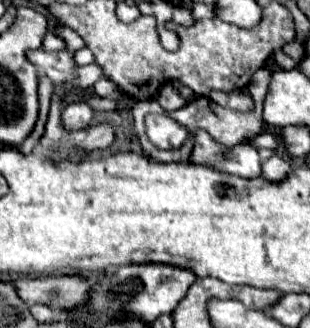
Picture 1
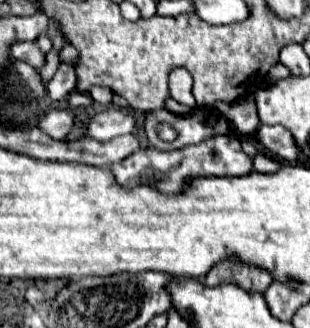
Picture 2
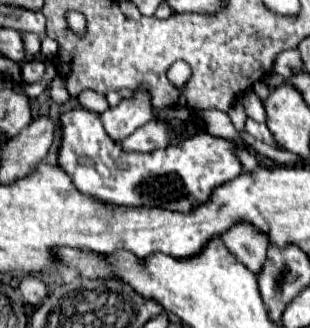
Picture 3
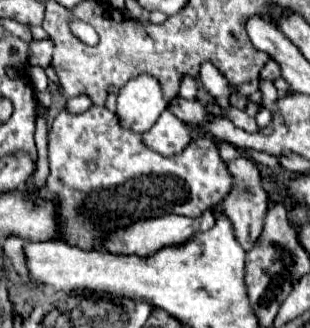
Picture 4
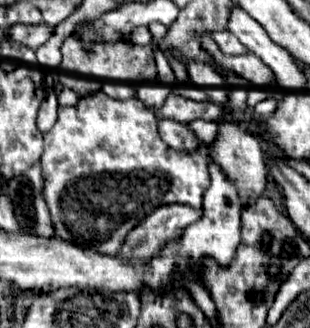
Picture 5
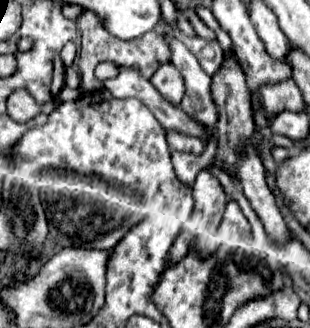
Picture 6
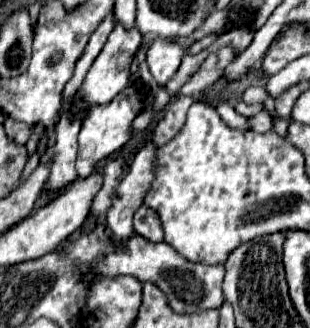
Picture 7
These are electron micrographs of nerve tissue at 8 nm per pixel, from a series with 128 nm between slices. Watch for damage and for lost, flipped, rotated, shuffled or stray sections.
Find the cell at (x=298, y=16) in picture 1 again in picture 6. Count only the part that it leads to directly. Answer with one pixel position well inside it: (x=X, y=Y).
(x=305, y=33)

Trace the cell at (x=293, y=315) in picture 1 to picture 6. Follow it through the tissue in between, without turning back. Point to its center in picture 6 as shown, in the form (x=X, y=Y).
(x=198, y=297)

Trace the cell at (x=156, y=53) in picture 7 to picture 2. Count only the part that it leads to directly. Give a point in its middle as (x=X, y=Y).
(x=103, y=127)

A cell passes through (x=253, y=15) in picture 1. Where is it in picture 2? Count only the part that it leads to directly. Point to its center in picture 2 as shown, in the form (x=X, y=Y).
(x=219, y=5)

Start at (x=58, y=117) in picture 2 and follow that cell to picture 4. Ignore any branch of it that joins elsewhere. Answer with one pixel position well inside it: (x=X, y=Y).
(x=10, y=173)

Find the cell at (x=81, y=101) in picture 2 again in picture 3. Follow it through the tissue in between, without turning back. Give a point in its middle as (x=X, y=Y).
(x=59, y=93)

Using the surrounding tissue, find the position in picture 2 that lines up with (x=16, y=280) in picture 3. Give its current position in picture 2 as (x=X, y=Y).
(x=16, y=280)

